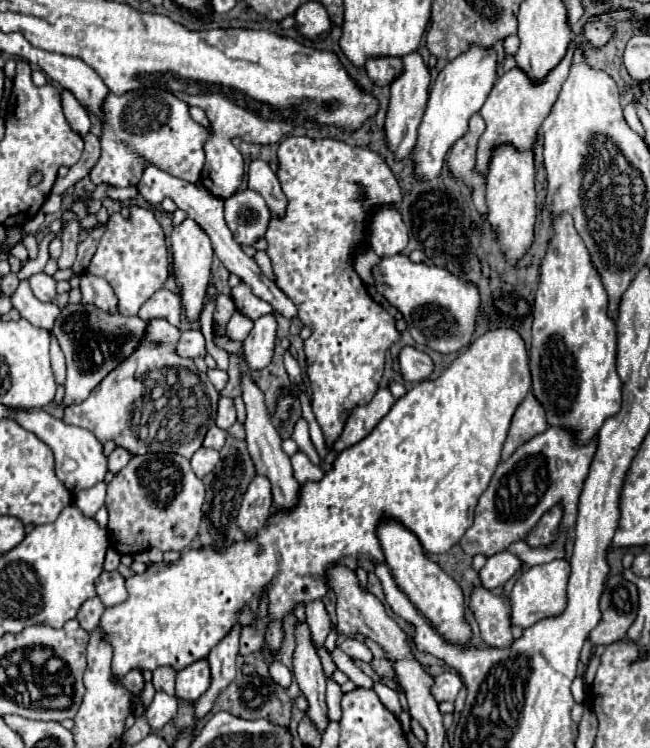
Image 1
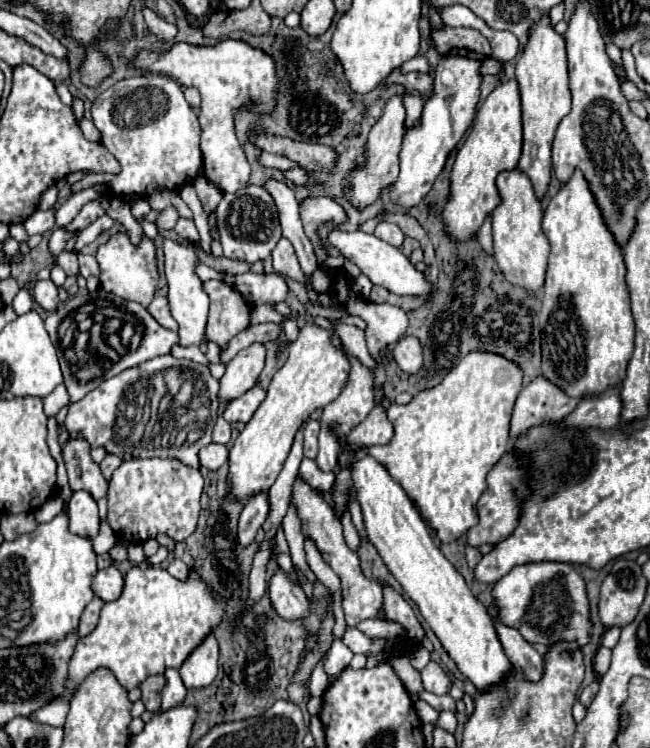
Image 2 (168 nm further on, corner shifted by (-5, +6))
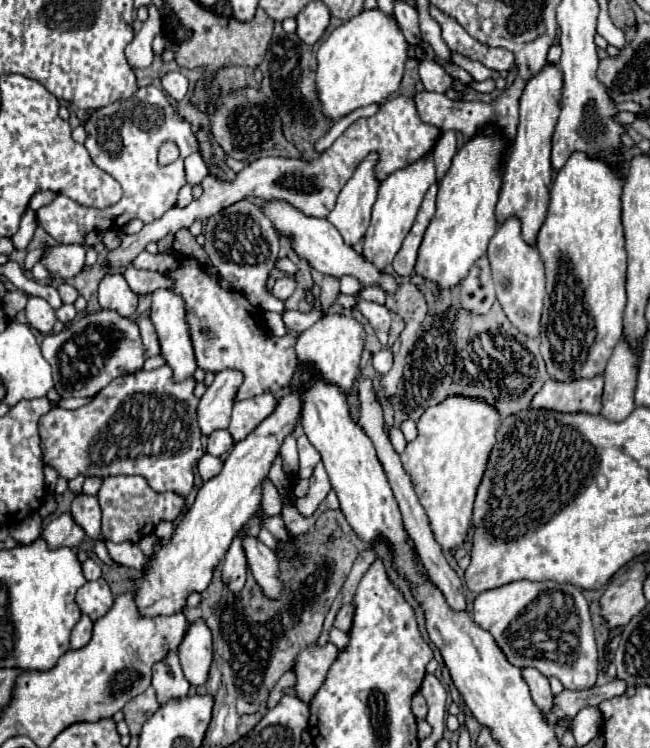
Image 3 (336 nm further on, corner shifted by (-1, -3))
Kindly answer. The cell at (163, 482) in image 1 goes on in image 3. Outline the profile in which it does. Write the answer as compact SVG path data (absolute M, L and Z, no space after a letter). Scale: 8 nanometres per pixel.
M108 476L102 482L102 488L98 490L98 502L102 508L102 538L110 542L140 542L144 536L150 536L160 520L174 520L182 508L184 508L184 498L174 494L174 492L154 492L148 482L142 476Z

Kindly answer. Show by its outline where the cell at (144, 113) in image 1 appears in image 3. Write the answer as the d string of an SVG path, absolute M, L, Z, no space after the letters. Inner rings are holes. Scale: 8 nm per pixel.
M156 86L140 88L132 98L114 102L96 110L86 122L86 150L90 152L94 164L110 174L124 190L124 196L118 204L108 210L88 210L74 200L58 194L50 204L42 206L36 216L44 230L56 240L66 244L84 244L88 232L106 232L120 230L130 220L140 218L144 224L158 220L166 210L176 206L178 190L186 184L184 178L184 158L192 152L198 152L198 142L190 124L178 116L174 106L168 102L168 96ZM172 140L180 148L180 158L170 166L158 166L158 148L162 142Z

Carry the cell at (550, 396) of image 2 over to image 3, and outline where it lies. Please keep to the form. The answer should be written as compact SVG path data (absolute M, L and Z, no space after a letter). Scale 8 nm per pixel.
M602 374L586 380L558 382L548 380L534 396L534 408L548 408L558 412L588 412L598 414L602 410Z

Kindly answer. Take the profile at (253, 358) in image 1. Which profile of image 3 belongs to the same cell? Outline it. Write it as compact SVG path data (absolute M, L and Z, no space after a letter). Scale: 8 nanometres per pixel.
M236 370L218 372L212 386L198 402L198 426L202 436L210 436L218 428L228 428L234 394L242 384L242 374Z

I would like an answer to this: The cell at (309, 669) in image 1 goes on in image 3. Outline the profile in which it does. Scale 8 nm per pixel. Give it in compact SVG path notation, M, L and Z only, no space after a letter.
M246 534L242 536L242 548L248 560L248 568L252 570L256 582L262 586L268 598L280 598L282 584L278 580L278 558L276 554L262 544L258 538Z

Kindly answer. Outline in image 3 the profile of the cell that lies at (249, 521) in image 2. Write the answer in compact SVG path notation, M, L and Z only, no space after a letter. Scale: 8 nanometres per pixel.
M240 536L234 538L234 542L230 544L222 564L220 564L220 572L222 572L222 582L230 588L230 592L234 592L234 596L238 596L238 592L244 588L246 582L246 556L240 544Z

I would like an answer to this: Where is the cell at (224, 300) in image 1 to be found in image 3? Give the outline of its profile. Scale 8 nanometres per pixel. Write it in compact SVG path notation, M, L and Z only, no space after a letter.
M174 236L162 238L158 242L158 252L168 252L178 262L178 266L174 270L168 270L166 276L174 280L174 286L170 290L182 296L186 302L186 324L198 368L214 374L222 370L242 372L244 380L234 396L234 402L288 388L298 366L298 358L294 352L296 338L290 334L282 338L268 334L264 324L264 312L260 308L254 308L240 292L222 288L218 272L212 264L202 264L192 256L176 252Z

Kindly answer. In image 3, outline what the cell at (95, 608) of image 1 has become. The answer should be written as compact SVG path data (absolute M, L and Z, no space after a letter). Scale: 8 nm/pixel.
M82 616L80 622L72 628L72 636L70 636L70 644L74 650L86 646L90 642L92 636L92 620L88 616Z

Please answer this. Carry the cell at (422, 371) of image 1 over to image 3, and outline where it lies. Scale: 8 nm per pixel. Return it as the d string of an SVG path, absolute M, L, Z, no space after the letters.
M380 350L372 354L372 366L378 374L386 374L392 368L392 352L390 350Z

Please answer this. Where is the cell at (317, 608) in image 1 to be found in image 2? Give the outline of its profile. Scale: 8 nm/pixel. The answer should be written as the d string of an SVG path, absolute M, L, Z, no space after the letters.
M290 505L286 517L284 517L284 535L286 535L286 541L290 545L290 557L292 557L292 563L302 569L304 577L314 585L316 583L316 575L312 573L312 569L308 567L306 563L306 551L304 551L304 537L300 533L300 519L296 515L296 509Z

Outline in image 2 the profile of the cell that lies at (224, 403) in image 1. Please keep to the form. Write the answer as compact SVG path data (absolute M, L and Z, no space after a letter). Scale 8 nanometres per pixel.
M252 387L248 393L240 395L238 399L232 399L222 417L228 421L228 423L236 423L236 421L242 421L242 423L248 423L250 417L254 415L254 411L258 409L258 405L264 401L266 397L266 391L260 389L260 387Z

